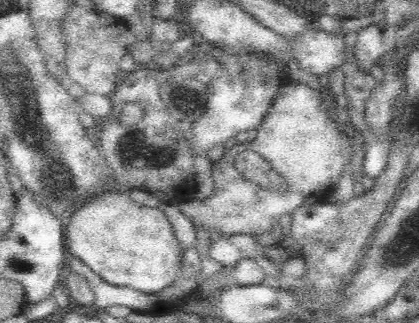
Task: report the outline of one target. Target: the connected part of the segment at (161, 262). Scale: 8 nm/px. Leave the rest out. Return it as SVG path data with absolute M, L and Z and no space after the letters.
M114 186L94 194L68 214L66 224L72 258L82 260L110 286L126 286L150 296L162 292L180 276L184 248L178 244L172 224L162 210L134 202L128 190Z

